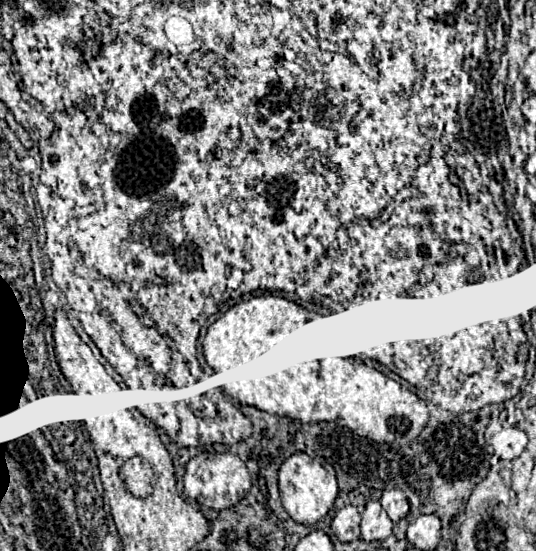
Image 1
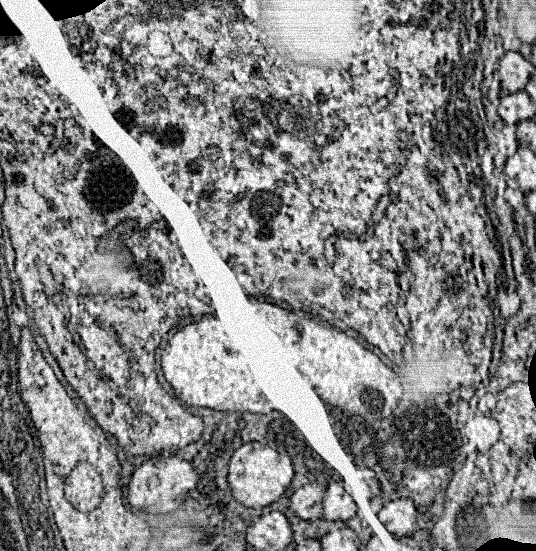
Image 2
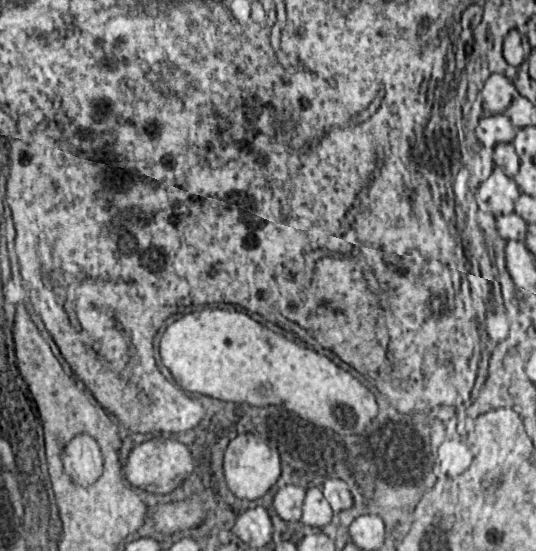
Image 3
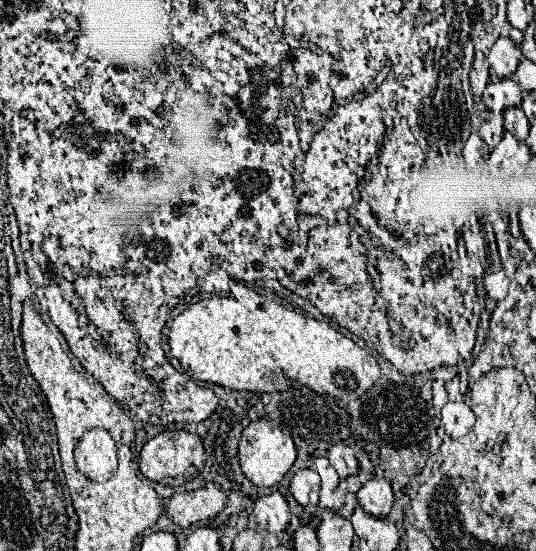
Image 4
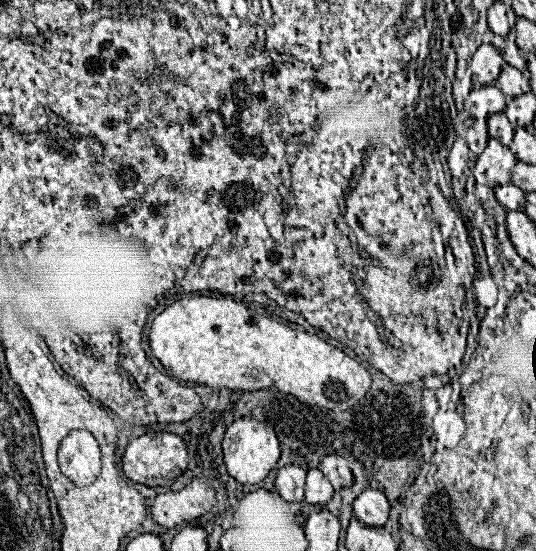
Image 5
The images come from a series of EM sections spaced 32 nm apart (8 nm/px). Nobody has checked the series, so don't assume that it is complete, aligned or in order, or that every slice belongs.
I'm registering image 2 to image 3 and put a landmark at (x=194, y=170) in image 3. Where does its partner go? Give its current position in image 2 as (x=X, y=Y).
(x=220, y=173)

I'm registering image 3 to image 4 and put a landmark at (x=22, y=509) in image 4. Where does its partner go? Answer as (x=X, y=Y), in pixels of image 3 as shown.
(x=5, y=511)

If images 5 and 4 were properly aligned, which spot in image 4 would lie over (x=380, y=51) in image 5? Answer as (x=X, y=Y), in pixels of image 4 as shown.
(x=398, y=41)

